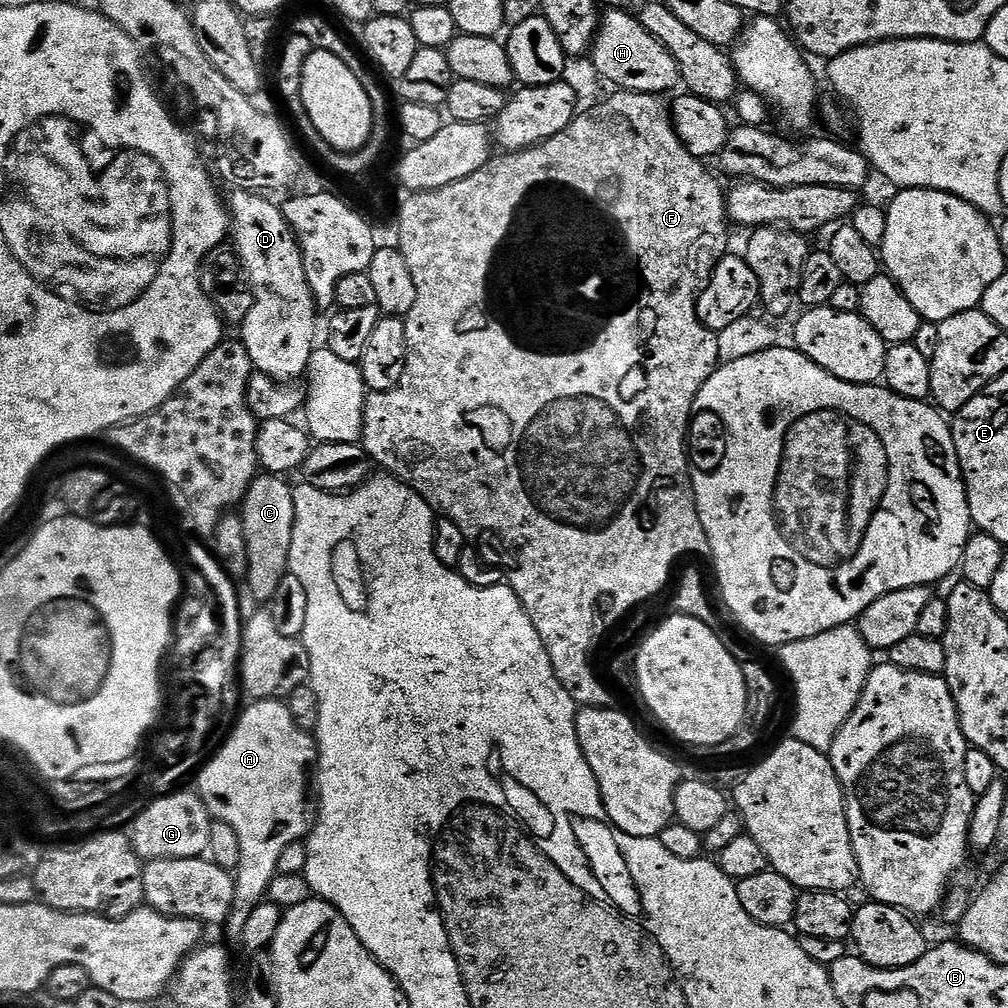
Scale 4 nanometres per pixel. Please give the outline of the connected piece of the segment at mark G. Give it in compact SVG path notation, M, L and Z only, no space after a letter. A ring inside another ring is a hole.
M173 790L157 796L136 816L130 827L130 839L141 861L158 858L203 857L208 851L210 826L213 819L195 791Z

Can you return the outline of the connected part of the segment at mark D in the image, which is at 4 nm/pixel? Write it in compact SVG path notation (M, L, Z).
M236 190L231 194L233 196L227 197L226 200L226 207L230 213L230 240L236 243L234 251L240 257L240 266L244 269L244 274L248 277L248 286L252 290L252 305L244 323L239 325L239 339L246 346L252 359L253 369L257 373L281 382L299 381L307 373L308 363L318 344L316 341L318 305L306 282L306 272L296 236L292 233L292 227L286 222L283 211L277 205L275 208L264 197L267 195L257 194L252 190Z

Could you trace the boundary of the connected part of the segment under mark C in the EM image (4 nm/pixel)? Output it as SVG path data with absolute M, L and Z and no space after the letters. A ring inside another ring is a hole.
M260 474L252 481L242 501L246 534L248 575L246 583L252 596L261 602L272 599L278 582L288 572L290 542L294 538L294 488L276 474Z

